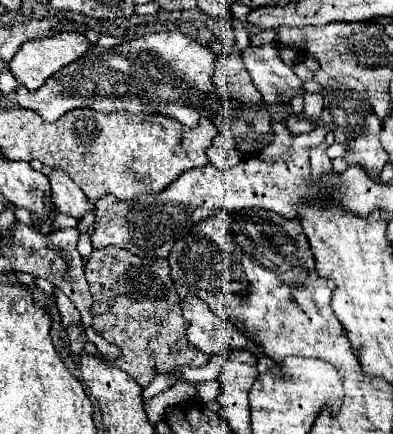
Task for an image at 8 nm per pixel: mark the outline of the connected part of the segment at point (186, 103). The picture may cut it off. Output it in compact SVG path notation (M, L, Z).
M152 33L152 35L142 35L132 41L124 41L122 45L114 49L102 49L102 47L92 47L88 53L68 67L60 69L56 75L52 75L40 89L28 91L22 83L16 87L16 103L24 109L32 109L38 115L42 115L46 121L56 121L64 113L80 107L90 107L98 111L114 111L114 109L124 109L130 113L162 113L162 115L172 115L176 117L182 125L186 127L196 127L198 119L206 117L216 121L218 127L222 127L226 119L226 129L228 129L228 119L232 117L226 99L222 99L212 85L212 75L214 75L214 63L216 55L192 41L190 37L182 33Z

